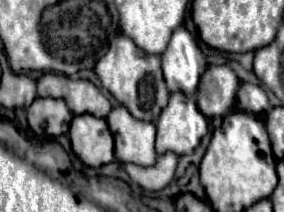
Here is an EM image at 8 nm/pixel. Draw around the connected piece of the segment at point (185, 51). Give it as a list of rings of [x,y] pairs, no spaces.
[[[179,26],[173,32],[167,50],[161,54],[161,66],[169,92],[193,96],[207,64],[196,38],[187,32],[187,28]]]

